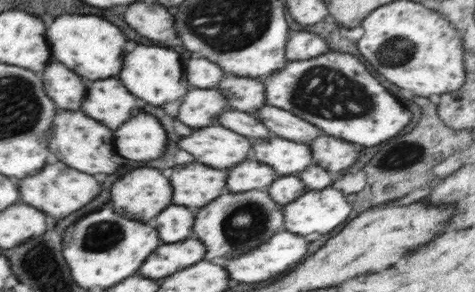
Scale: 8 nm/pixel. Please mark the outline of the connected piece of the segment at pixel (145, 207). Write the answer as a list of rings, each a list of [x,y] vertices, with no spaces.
[[[138,168],[114,182],[112,204],[118,214],[148,223],[172,204],[172,186],[160,170]]]

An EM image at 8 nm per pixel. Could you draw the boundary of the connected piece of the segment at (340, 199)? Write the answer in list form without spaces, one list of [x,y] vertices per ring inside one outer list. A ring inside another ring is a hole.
[[[337,187],[304,190],[296,200],[283,205],[283,230],[292,234],[328,234],[340,226],[352,212],[353,204]]]

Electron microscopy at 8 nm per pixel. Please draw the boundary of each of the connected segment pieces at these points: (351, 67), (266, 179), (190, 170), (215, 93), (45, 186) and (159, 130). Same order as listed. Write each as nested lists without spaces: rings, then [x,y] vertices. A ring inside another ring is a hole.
[[[334,51],[302,62],[290,61],[290,66],[263,80],[265,104],[306,118],[321,128],[323,134],[343,138],[346,142],[362,144],[366,148],[382,144],[398,136],[410,124],[412,113],[390,96],[390,92],[364,68],[366,66],[356,56]],[[350,92],[354,92],[354,98],[350,98]],[[360,100],[364,100],[364,114],[360,112]]]
[[[250,156],[240,165],[228,170],[230,174],[230,192],[248,192],[266,190],[279,175],[267,164],[258,162]]]
[[[198,162],[188,164],[184,168],[174,168],[170,182],[174,182],[174,204],[176,206],[190,206],[190,208],[202,208],[216,200],[224,188],[226,188],[226,170],[214,170],[208,166],[202,166]]]
[[[190,90],[182,98],[178,120],[190,128],[216,126],[219,116],[229,108],[228,99],[220,90]]]
[[[62,162],[48,164],[46,170],[41,170],[41,172],[42,174],[20,180],[18,186],[22,188],[21,196],[24,202],[28,202],[30,206],[38,206],[38,210],[46,210],[46,214],[50,212],[50,216],[54,216],[54,218],[66,218],[66,216],[74,214],[76,210],[80,210],[82,206],[92,202],[100,192],[100,184],[94,176],[68,168]]]
[[[138,114],[130,118],[130,122],[126,122],[126,126],[114,134],[118,134],[118,154],[122,154],[126,160],[148,162],[166,152],[166,130],[150,114]]]

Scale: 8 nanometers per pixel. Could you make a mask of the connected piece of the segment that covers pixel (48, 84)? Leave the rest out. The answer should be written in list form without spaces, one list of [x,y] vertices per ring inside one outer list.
[[[54,62],[50,63],[50,66],[47,66],[40,75],[44,80],[45,90],[58,104],[58,108],[64,108],[64,110],[80,108],[88,88],[84,86],[82,78],[76,71],[70,70],[60,62]]]

